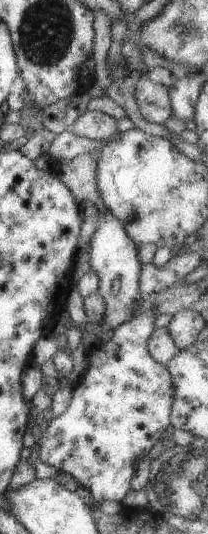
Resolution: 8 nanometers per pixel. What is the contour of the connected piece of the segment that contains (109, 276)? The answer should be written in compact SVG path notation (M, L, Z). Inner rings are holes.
M98 210L96 230L89 245L90 270L99 277L97 292L106 302L107 310L103 322L98 325L98 328L105 331L113 331L132 318L134 316L132 306L143 298L139 290L139 277L143 264L138 260L136 246L116 216L113 216L109 210L106 214Z

